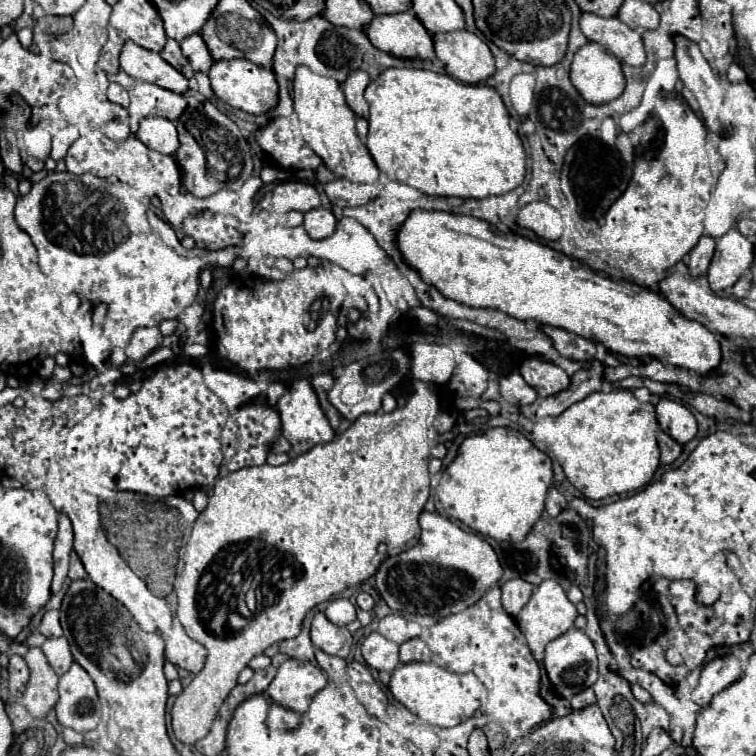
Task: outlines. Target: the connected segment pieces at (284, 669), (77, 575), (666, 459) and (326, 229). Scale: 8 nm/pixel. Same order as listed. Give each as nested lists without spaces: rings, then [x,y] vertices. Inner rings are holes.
[[[286,659],[268,687],[272,701],[290,707],[298,713],[304,713],[310,705],[310,699],[328,683],[324,671],[310,661]]]
[[[72,553],[72,557],[70,557],[70,571],[68,571],[68,577],[74,581],[74,579],[84,579],[84,577],[88,577],[86,575],[86,569],[82,567],[82,563],[80,563],[80,559],[76,557],[76,553]]]
[[[664,431],[658,433],[658,445],[662,449],[662,465],[670,465],[682,453],[682,445],[676,439],[670,439],[670,435],[666,435]]]
[[[318,207],[308,213],[304,213],[304,229],[312,239],[326,239],[334,233],[336,219],[330,209]]]

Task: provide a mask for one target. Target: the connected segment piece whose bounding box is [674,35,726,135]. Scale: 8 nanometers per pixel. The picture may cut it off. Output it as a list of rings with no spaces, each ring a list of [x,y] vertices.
[[[682,35],[674,37],[674,59],[678,63],[678,75],[682,85],[694,95],[698,111],[702,113],[702,119],[706,127],[712,133],[724,135],[726,129],[718,121],[718,109],[724,101],[724,87],[718,81],[716,73],[708,65],[708,61],[702,57],[698,45]]]

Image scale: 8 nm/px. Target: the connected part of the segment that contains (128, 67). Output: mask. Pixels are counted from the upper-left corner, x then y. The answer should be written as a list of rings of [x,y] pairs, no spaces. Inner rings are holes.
[[[126,41],[120,51],[120,69],[134,79],[156,83],[158,87],[184,93],[188,87],[188,79],[176,71],[170,63],[166,63],[160,53],[138,47],[134,41]]]

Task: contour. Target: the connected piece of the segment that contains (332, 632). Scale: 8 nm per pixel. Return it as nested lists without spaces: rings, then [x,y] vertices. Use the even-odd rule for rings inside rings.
[[[316,613],[314,615],[314,621],[312,621],[312,643],[326,651],[328,655],[338,655],[338,657],[346,657],[350,653],[350,647],[352,647],[352,635],[346,627],[340,627],[340,625],[322,625],[322,623],[330,623],[326,619],[324,613]],[[348,637],[350,637],[350,645],[348,643]]]

